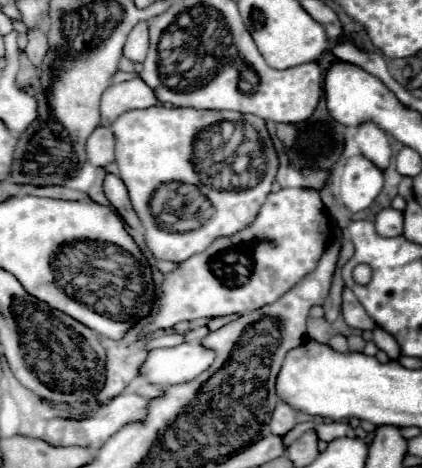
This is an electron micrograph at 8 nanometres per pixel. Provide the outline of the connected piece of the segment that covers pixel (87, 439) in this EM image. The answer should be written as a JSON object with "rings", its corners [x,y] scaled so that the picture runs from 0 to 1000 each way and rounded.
{"rings":[[[287,842],[277,850],[268,850],[263,859],[244,863],[239,872],[230,872],[216,889],[192,893],[192,897],[159,897],[159,893],[126,893],[111,906],[111,919],[102,927],[102,940],[126,949],[126,953],[201,953],[201,957],[239,957],[254,936],[263,936],[287,910],[296,910],[301,902],[329,902],[344,893],[344,872],[348,872],[348,855],[339,846],[325,842]]]}

